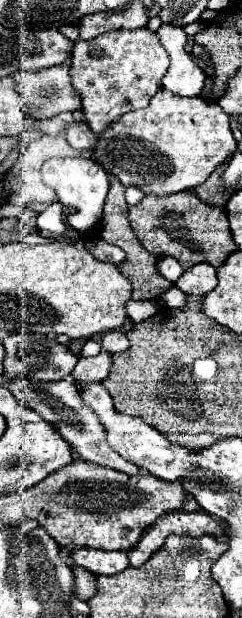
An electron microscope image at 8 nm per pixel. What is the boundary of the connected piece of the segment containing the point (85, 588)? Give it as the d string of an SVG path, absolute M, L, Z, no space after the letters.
M69 562L69 566L71 566L73 574L75 574L77 598L79 598L79 600L85 600L85 602L91 600L91 596L95 596L95 592L97 592L97 576L91 574L89 570L83 570L81 566L71 564L71 562Z

